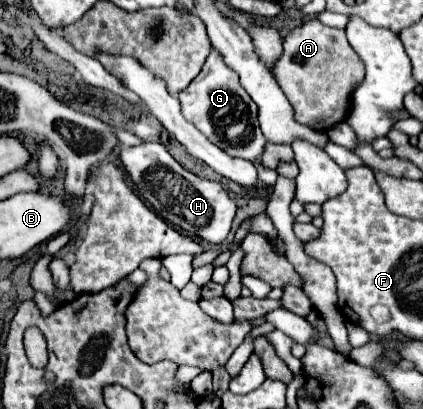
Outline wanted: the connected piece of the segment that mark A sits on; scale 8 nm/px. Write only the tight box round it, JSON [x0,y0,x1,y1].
[274,18,364,132]

